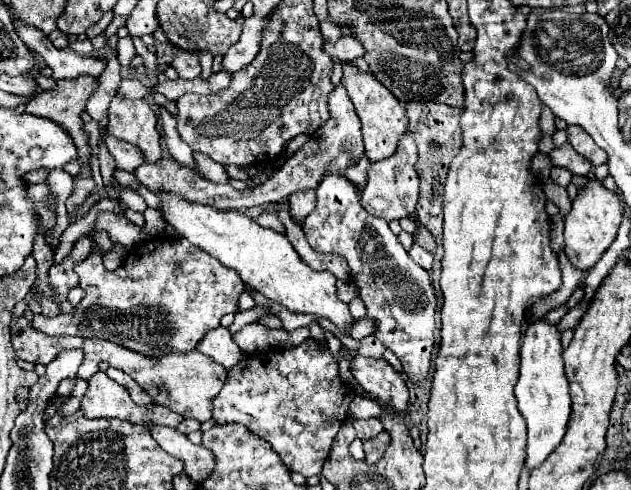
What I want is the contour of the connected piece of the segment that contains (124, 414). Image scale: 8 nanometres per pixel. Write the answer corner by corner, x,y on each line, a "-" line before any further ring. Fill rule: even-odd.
97,372
91,380
89,380
89,388
87,394
81,398
81,412
87,418
119,418
119,420
127,420
131,424
163,424
169,428
177,428
183,420
183,416
173,412
168,407
154,405
154,406
139,406
131,400
129,392
117,384
115,380
107,378
105,372

